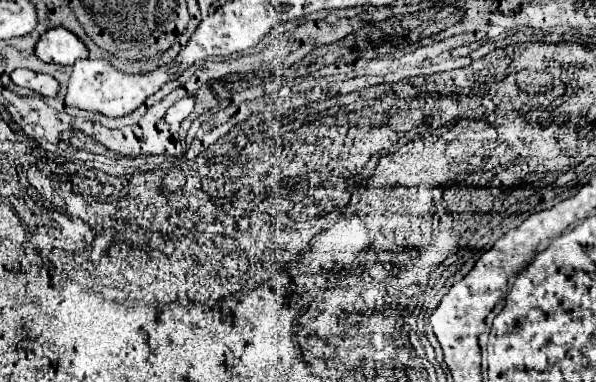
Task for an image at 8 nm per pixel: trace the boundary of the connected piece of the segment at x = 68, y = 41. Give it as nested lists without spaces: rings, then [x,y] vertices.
[[[52,28],[36,44],[36,56],[44,62],[72,66],[78,58],[88,58],[88,48],[74,32]]]

